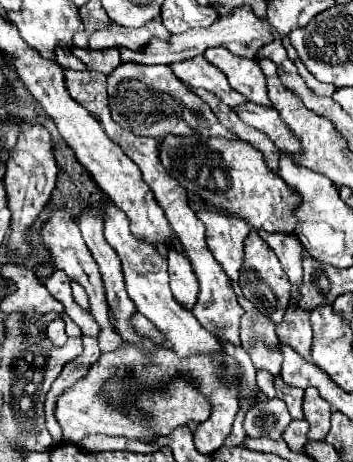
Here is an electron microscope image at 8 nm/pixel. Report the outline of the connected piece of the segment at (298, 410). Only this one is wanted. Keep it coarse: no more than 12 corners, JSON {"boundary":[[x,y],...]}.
{"boundary":[[275,379],[277,397],[291,417],[303,419],[303,389]]}

